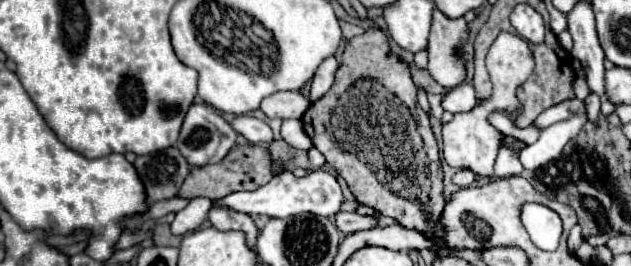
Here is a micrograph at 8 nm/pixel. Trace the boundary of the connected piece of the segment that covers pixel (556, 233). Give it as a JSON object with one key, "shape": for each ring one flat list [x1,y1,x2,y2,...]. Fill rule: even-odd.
{"shape":[[524,204,522,222,524,222,532,242,538,248,556,250,560,234,562,234,562,222,556,212,552,212,546,206,538,206,538,204]]}

